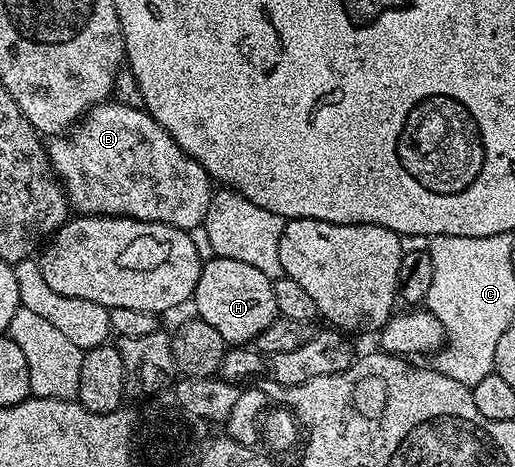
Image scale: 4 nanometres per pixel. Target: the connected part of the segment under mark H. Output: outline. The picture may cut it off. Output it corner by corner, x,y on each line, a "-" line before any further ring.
208,257
200,268
200,279
193,297
194,313
205,324
217,328
228,344
254,343
255,338
279,317
277,296
273,296
274,286
273,279
250,264

